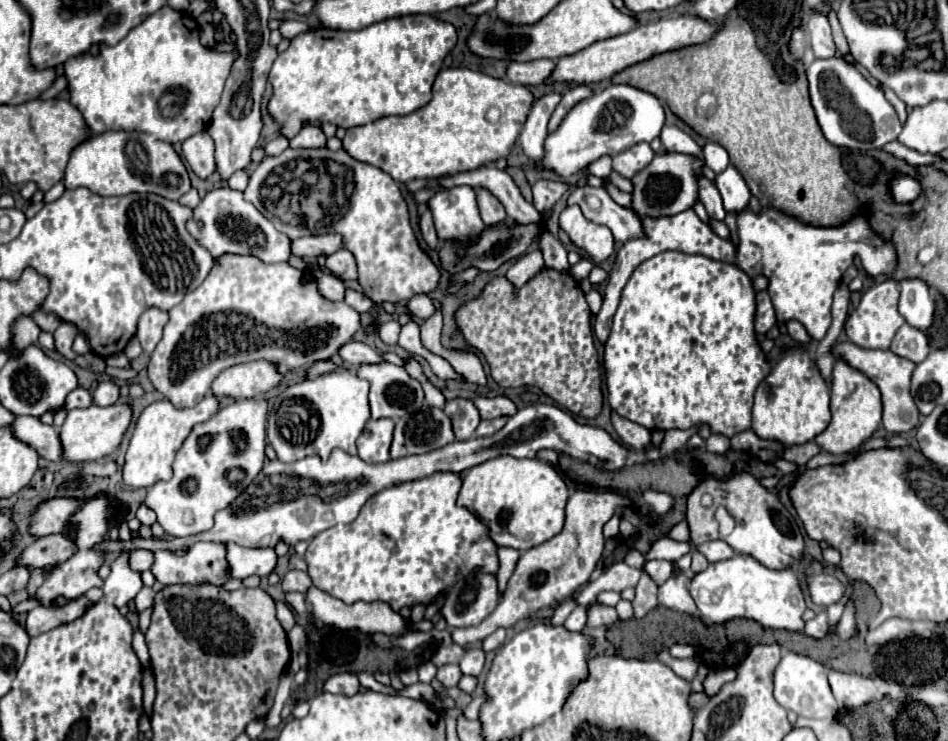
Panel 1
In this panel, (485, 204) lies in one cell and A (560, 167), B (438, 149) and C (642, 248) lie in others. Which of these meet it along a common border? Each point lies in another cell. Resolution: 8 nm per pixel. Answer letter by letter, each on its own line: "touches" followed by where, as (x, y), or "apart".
A: apart
B: apart
C: apart

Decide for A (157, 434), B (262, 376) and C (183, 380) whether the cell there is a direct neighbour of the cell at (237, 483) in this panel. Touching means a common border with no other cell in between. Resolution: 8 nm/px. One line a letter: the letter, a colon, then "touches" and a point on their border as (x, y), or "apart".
A: touches (179, 448)
B: touches (247, 398)
C: apart

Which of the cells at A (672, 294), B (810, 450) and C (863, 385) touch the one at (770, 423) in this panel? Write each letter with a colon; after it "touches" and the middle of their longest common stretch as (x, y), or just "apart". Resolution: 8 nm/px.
A: touches (754, 393)
B: touches (800, 444)
C: touches (830, 414)

